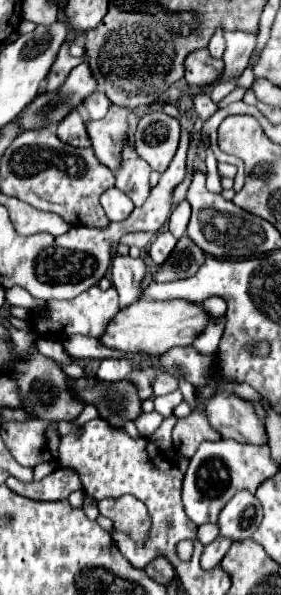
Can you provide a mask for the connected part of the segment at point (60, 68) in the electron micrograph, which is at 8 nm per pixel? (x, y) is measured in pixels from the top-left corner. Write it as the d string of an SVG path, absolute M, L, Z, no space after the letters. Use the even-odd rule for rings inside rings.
M65 41L63 47L61 47L61 51L59 51L57 63L53 63L53 67L51 67L47 91L57 91L57 89L65 83L67 75L71 73L71 69L77 67L81 61L83 61L83 59L75 59L75 57L69 55L69 41Z

